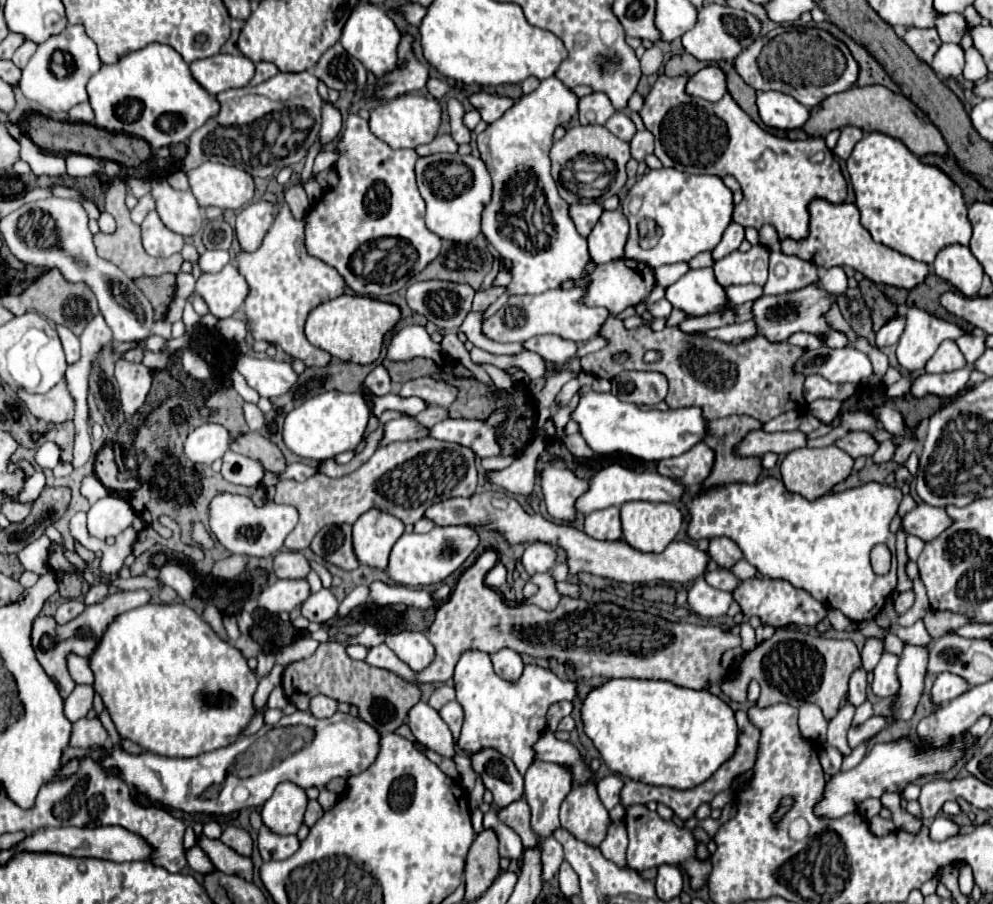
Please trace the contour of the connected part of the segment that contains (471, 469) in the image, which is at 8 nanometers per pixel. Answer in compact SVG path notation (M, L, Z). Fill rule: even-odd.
M423 438L419 442L391 442L381 446L363 466L341 478L329 478L317 472L305 482L277 482L275 502L289 504L299 512L299 522L285 538L285 548L305 550L313 536L327 524L355 524L355 520L371 508L385 510L403 524L415 524L435 502L457 496L467 498L475 492L475 486L477 470L471 450L459 444Z

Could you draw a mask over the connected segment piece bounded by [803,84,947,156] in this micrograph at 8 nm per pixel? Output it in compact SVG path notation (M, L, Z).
M871 84L871 86L853 86L845 92L827 96L819 106L811 108L811 116L805 122L803 130L809 136L827 136L827 132L843 126L857 126L865 132L881 132L891 138L901 140L915 156L925 154L945 154L947 144L941 136L941 132L933 126L933 122L927 118L925 112L921 112L909 98L903 94L891 92L885 86Z

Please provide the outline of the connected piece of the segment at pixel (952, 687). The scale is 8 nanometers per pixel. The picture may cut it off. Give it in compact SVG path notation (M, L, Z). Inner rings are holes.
M941 672L937 676L937 680L933 682L933 688L931 688L931 702L935 706L941 706L957 696L961 696L963 692L969 690L969 684L965 678L957 676L957 674L951 674L951 672Z

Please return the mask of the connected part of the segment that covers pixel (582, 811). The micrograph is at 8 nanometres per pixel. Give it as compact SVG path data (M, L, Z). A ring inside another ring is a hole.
M595 784L573 786L561 804L561 826L575 838L599 846L605 838L609 812L595 794Z

